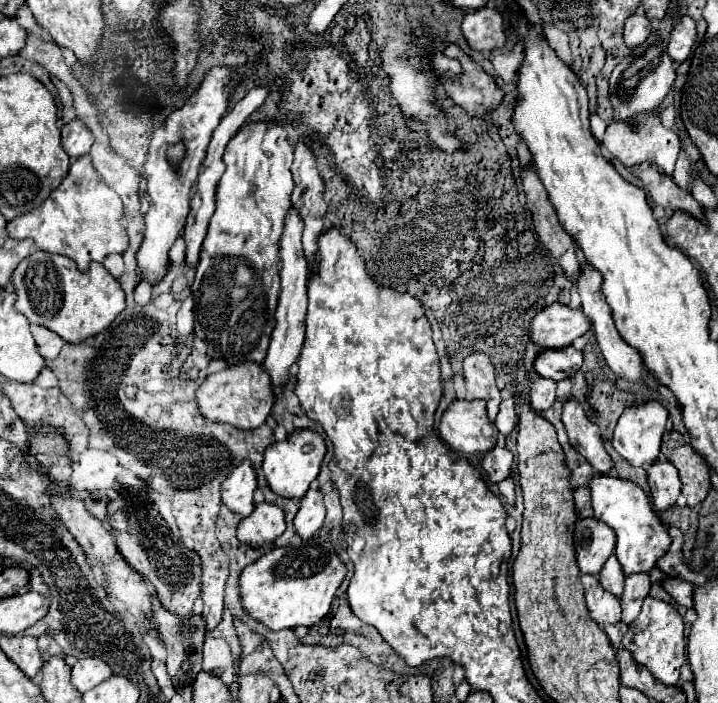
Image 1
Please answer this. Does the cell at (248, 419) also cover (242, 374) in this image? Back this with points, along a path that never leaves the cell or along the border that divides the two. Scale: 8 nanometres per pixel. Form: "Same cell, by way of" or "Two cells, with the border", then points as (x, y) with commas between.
Same cell, by way of (247, 398)

